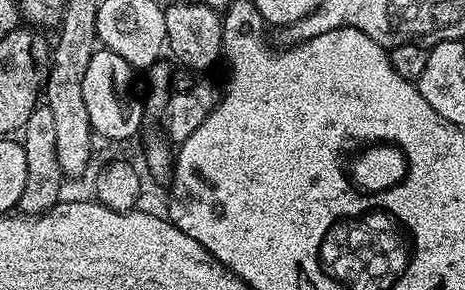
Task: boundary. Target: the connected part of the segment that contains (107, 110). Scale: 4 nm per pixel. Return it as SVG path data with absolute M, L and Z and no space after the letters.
M96 49L82 79L85 106L88 107L92 131L109 140L127 140L139 130L145 119L144 101L135 90L135 70L119 54Z

